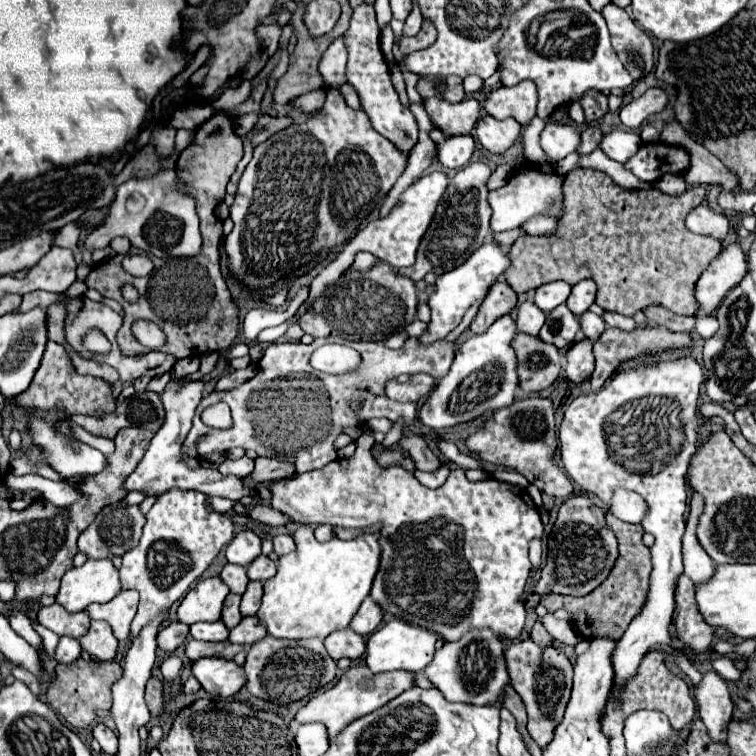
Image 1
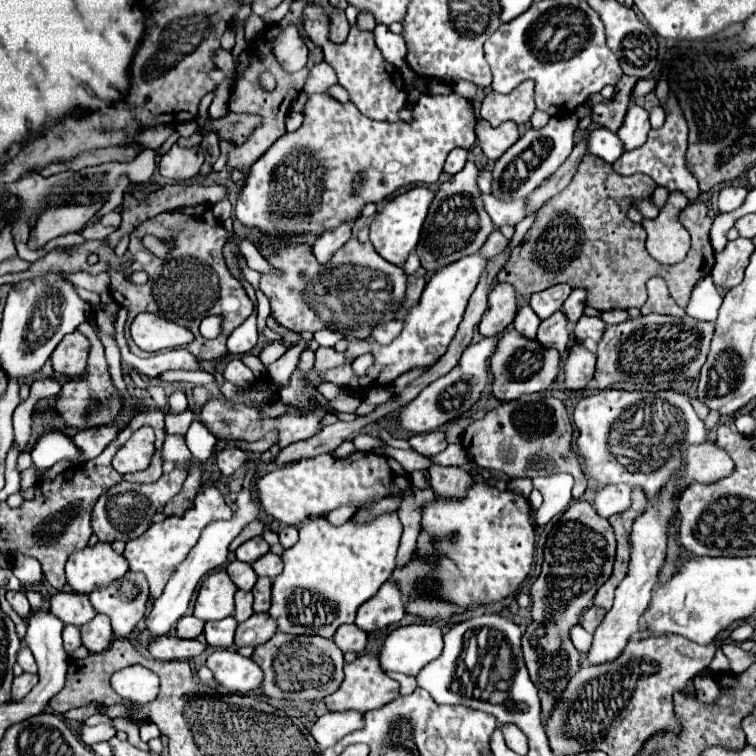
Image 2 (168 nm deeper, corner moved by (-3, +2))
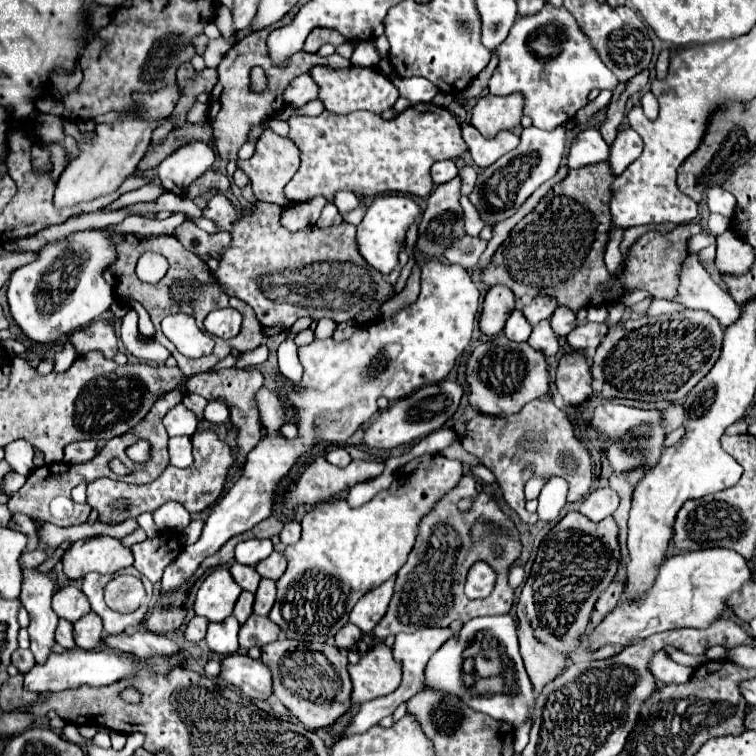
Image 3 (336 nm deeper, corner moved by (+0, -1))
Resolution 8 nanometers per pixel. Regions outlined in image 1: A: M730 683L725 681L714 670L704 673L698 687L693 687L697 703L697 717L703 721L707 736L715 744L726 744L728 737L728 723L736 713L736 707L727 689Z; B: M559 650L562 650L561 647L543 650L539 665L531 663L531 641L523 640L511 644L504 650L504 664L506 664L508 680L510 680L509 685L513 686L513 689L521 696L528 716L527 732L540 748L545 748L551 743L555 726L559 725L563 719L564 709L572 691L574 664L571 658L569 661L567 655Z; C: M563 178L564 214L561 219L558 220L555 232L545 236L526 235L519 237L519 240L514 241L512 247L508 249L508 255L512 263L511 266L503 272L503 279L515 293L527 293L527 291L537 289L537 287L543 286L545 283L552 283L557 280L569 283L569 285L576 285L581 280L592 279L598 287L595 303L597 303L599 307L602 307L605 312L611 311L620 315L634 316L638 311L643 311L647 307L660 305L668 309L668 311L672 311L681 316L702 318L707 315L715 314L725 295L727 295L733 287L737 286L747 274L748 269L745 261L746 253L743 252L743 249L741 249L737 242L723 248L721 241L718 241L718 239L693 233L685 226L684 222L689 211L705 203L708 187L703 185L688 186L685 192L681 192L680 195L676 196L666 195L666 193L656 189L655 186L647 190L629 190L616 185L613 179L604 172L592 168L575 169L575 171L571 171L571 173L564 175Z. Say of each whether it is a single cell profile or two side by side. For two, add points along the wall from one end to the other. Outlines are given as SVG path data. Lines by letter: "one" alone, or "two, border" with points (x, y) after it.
A: one
B: one
C: two, border (723, 248), (694, 283), (694, 315)

